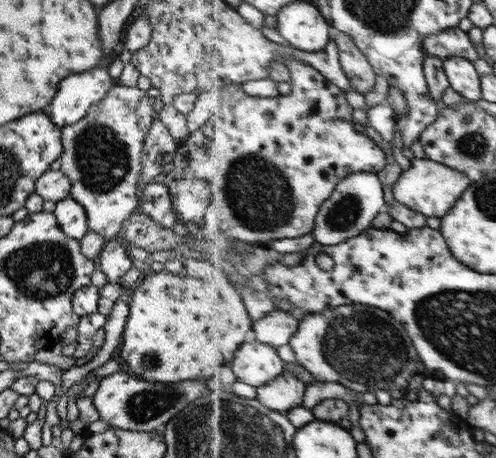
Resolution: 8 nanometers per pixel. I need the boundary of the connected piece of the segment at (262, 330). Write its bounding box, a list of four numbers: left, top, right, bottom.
[252,309,301,348]

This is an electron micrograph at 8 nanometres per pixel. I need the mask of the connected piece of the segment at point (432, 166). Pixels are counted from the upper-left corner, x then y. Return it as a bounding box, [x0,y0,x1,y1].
[393,158,474,219]

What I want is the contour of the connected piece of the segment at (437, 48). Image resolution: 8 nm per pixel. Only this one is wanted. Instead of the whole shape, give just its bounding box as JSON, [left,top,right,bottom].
[425,28,480,60]

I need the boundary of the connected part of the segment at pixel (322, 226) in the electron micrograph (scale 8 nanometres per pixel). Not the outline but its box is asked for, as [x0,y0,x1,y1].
[315,172,387,245]

